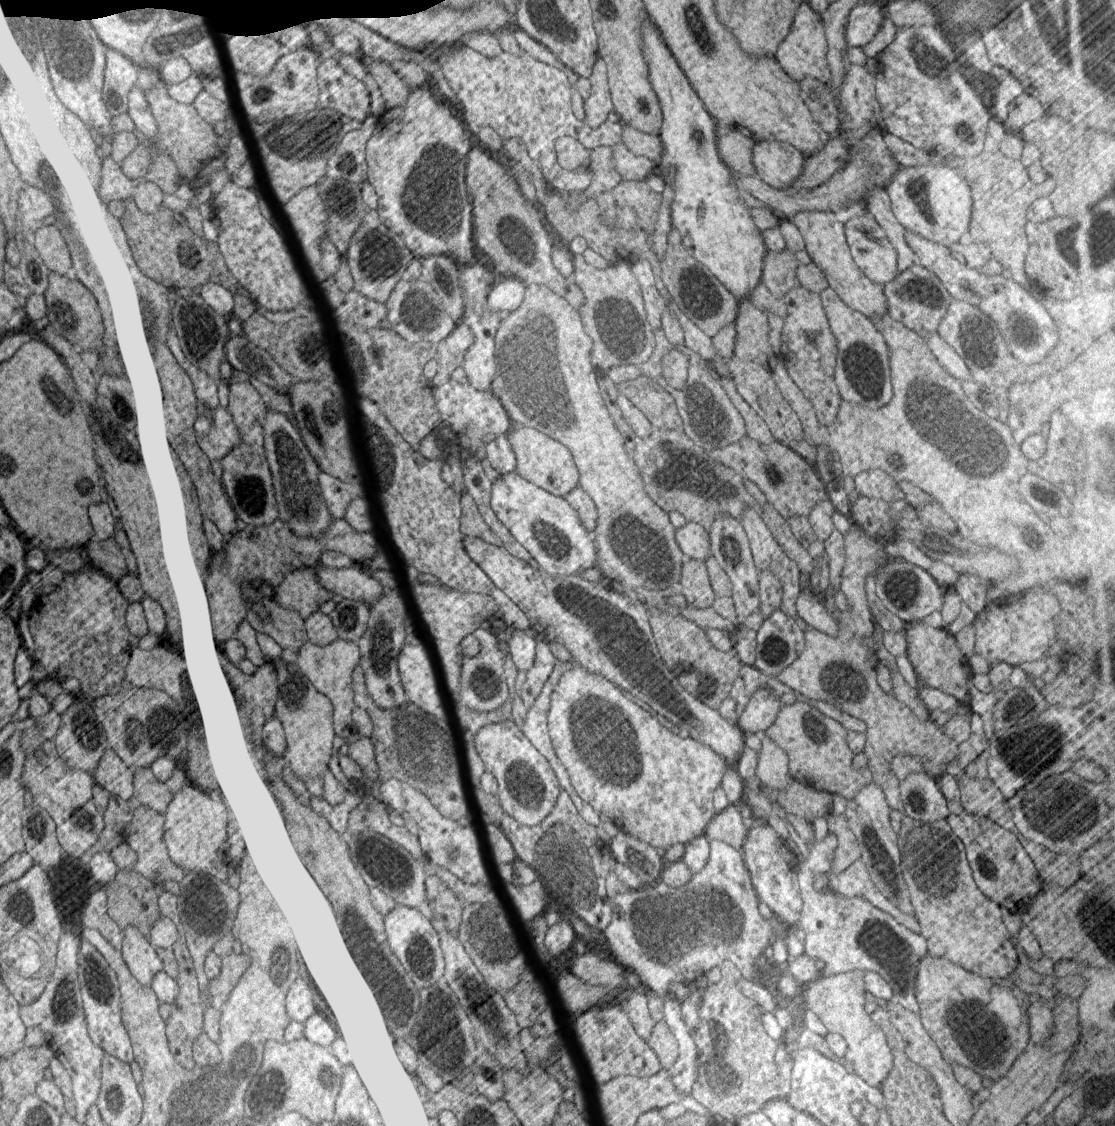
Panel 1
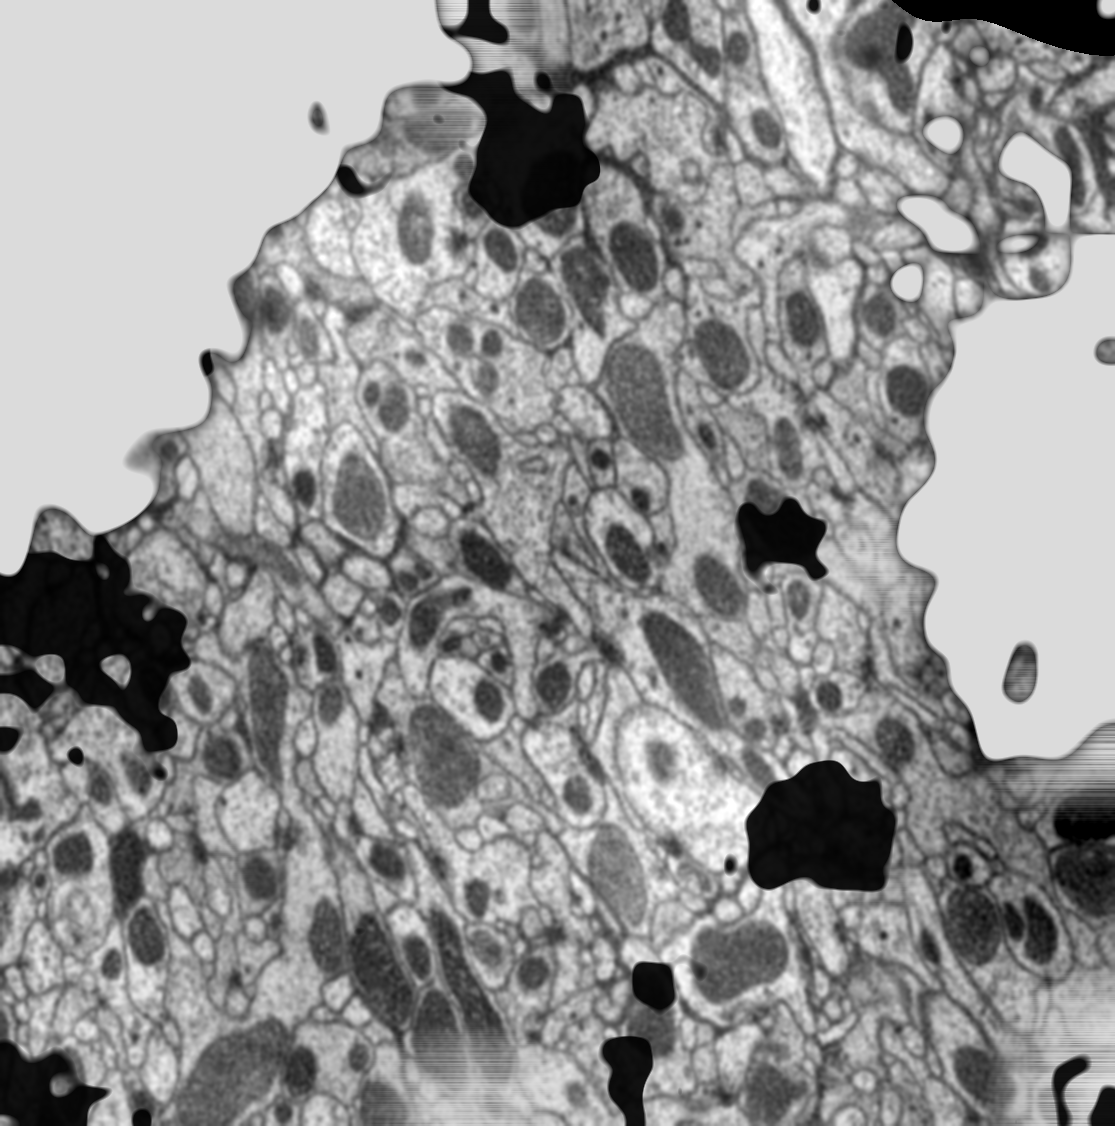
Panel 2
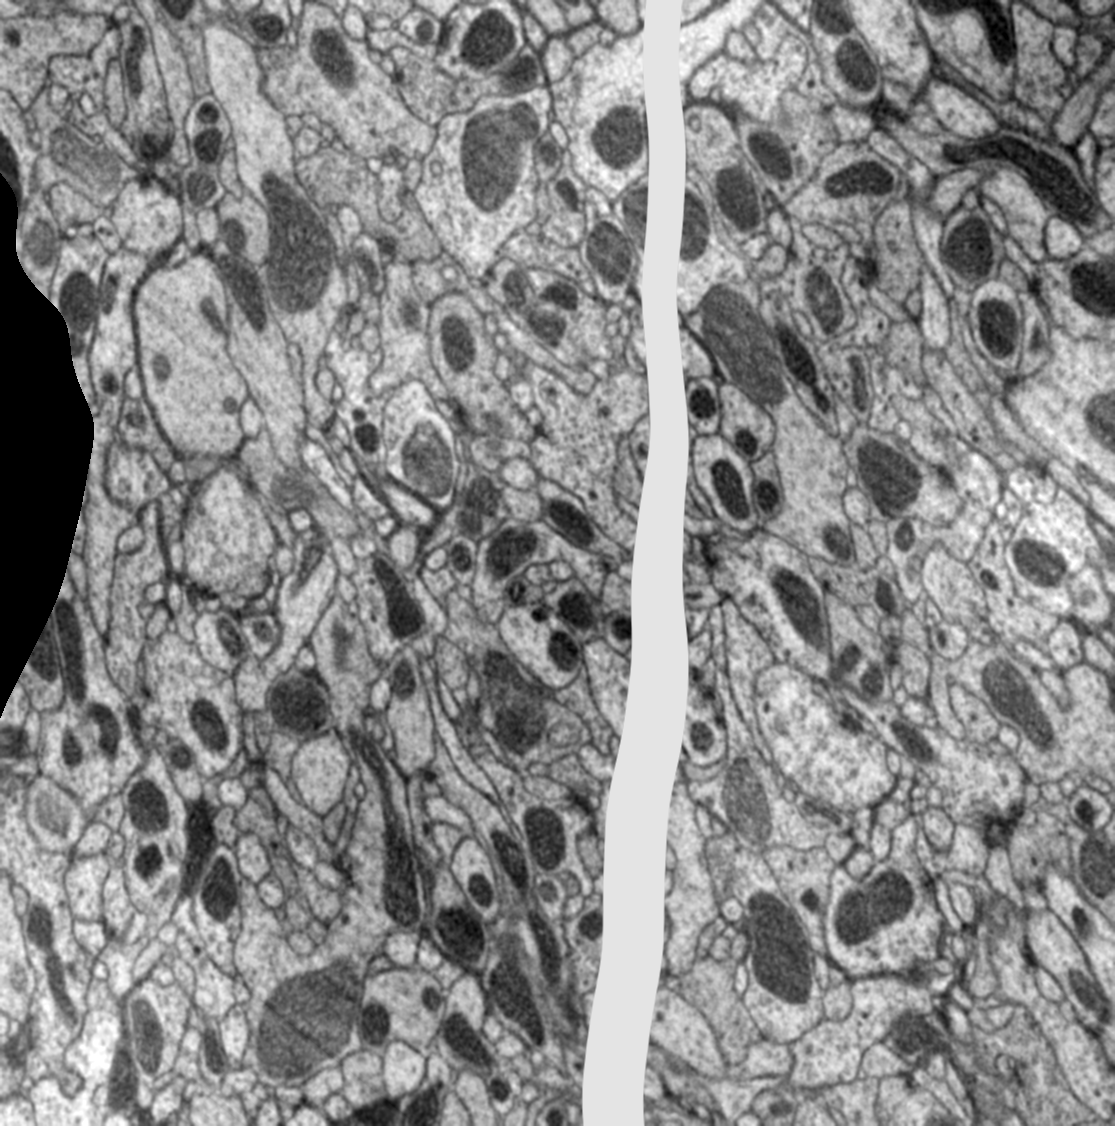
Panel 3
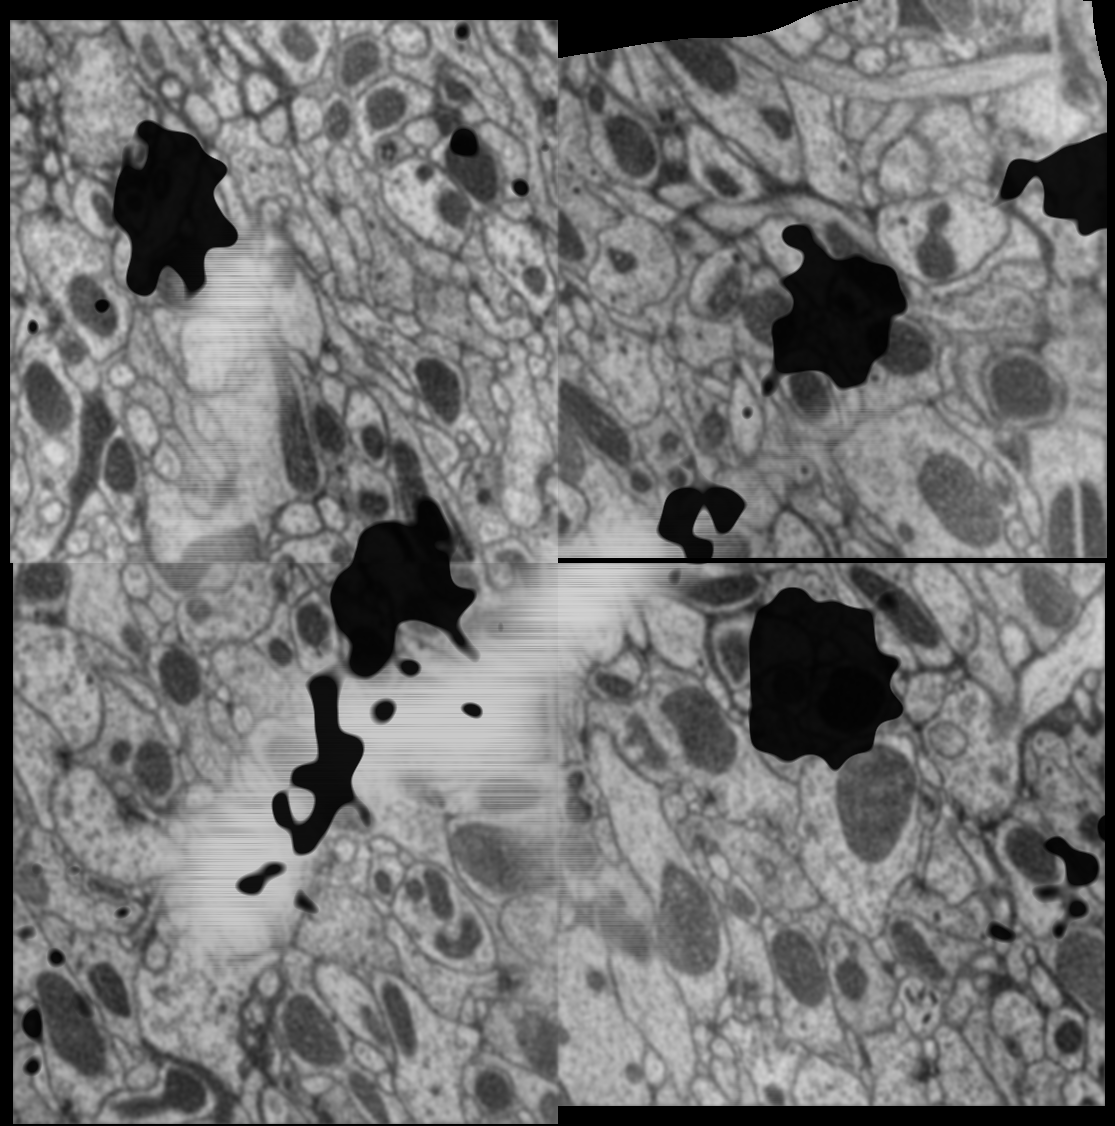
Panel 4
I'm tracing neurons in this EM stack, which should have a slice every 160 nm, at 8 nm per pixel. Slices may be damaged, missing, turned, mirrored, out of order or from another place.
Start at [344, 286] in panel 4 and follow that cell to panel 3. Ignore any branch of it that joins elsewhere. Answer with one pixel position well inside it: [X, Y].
[453, 666]

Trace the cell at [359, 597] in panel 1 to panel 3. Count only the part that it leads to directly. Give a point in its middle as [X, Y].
[412, 510]

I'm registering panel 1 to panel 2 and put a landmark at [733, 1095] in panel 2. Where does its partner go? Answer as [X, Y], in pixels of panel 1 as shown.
[699, 1070]

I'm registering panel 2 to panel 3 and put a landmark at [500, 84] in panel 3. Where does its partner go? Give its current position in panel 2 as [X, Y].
[436, 138]

